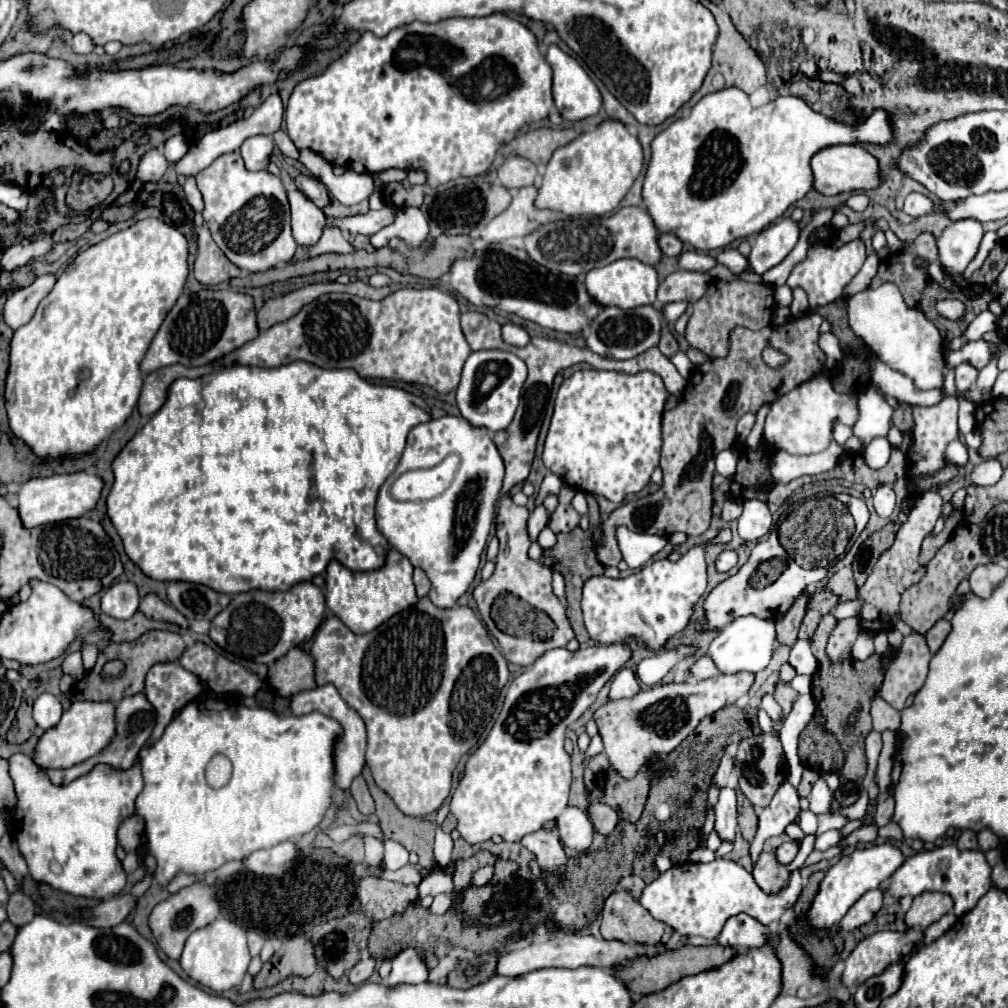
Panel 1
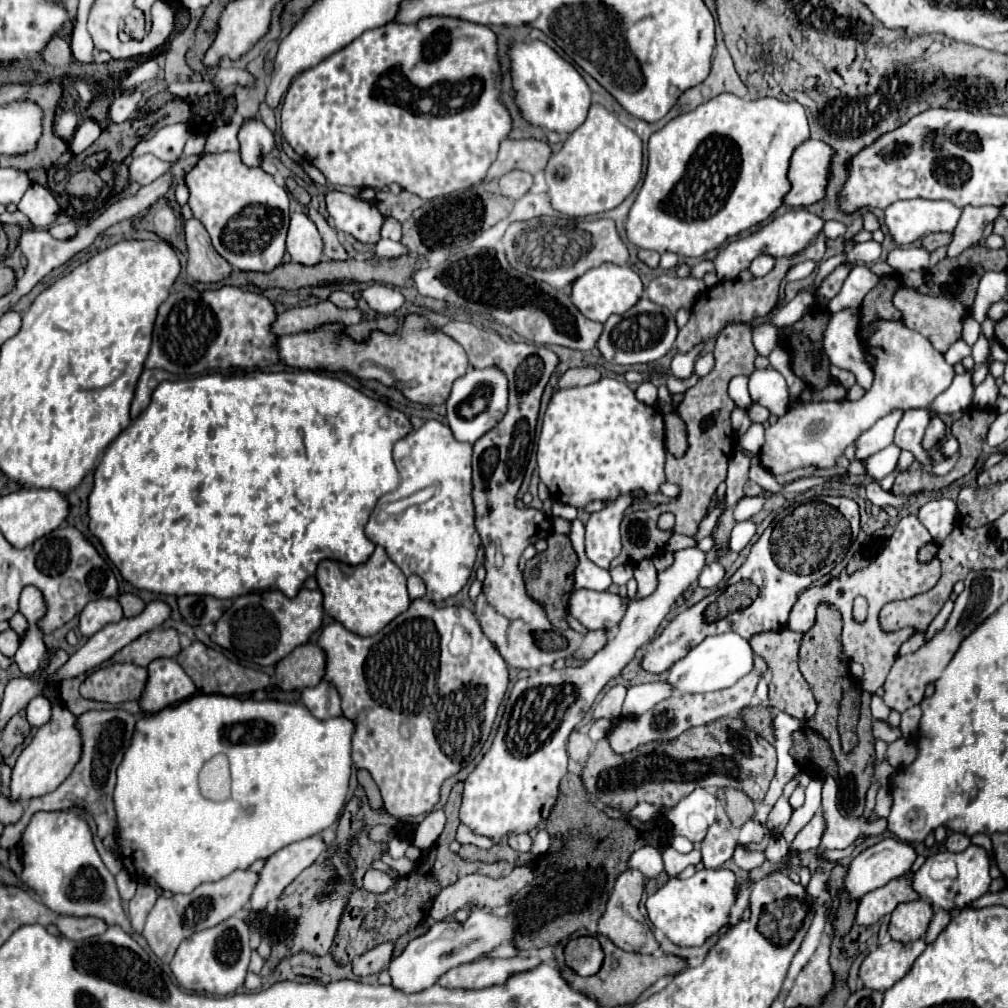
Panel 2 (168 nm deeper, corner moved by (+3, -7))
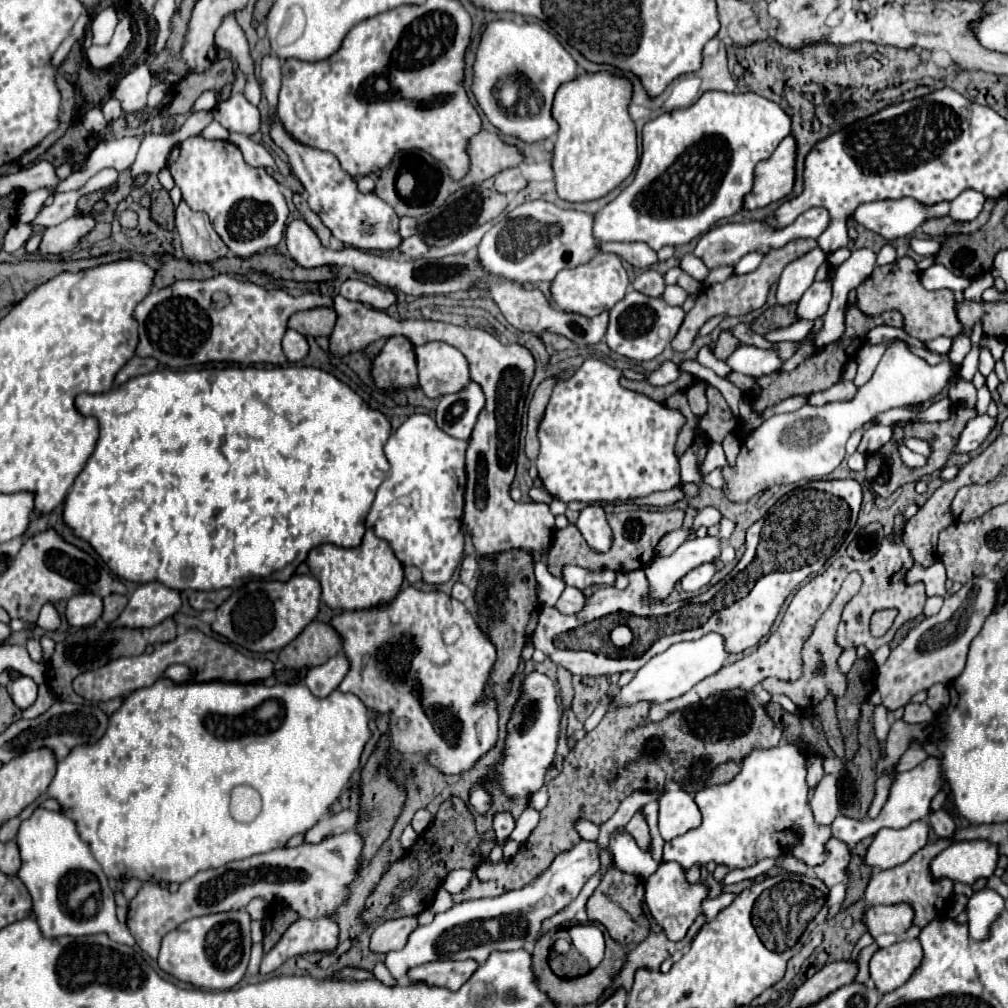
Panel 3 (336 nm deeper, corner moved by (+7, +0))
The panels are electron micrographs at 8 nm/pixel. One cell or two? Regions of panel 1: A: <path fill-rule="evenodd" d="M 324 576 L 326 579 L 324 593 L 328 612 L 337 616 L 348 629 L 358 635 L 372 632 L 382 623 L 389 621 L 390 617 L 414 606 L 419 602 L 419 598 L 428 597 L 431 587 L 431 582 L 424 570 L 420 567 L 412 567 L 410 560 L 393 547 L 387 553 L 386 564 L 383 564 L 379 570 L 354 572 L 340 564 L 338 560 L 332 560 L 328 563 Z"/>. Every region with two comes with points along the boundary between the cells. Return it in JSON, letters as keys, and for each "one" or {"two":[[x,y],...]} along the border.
{"A":{"two":[[415,567],[412,570],[412,580],[415,593],[419,597]]}}

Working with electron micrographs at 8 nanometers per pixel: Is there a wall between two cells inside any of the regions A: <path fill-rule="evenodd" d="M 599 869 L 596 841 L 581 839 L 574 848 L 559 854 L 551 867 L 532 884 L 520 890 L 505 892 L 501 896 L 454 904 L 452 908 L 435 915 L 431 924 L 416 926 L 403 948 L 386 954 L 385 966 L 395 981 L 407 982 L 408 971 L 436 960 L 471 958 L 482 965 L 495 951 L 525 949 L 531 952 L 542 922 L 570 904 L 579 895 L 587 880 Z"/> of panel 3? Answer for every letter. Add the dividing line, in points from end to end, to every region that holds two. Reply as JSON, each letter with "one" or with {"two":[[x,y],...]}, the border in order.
{"A":"one"}

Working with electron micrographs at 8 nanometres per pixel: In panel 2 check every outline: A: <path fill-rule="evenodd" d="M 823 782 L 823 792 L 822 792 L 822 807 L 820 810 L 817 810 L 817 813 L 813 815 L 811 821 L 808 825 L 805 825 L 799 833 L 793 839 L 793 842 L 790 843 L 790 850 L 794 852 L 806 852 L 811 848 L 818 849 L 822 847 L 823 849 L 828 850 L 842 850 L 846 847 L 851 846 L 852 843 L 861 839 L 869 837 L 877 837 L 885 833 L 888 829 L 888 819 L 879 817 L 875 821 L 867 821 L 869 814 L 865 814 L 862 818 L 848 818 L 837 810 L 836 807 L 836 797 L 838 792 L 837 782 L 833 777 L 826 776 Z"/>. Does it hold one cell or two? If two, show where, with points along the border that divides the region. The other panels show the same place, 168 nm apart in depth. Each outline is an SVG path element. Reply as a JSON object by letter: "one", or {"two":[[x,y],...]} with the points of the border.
{"A":{"two":[[820,810],[822,811],[825,826],[820,839],[820,845]]}}

